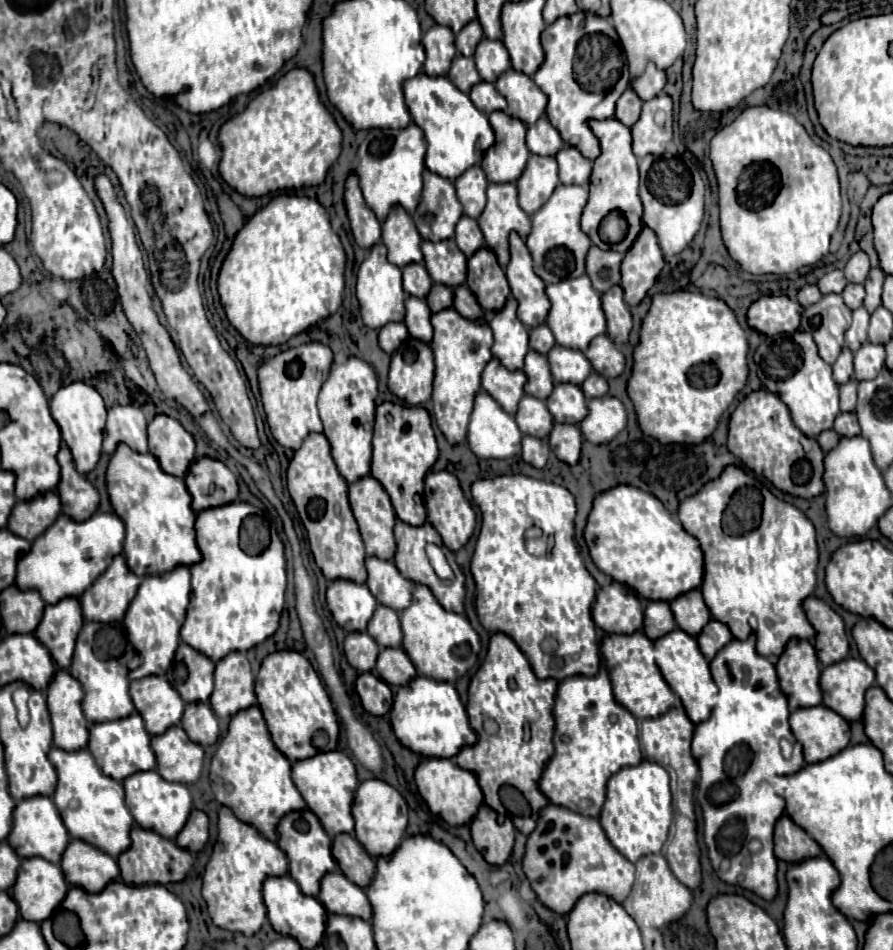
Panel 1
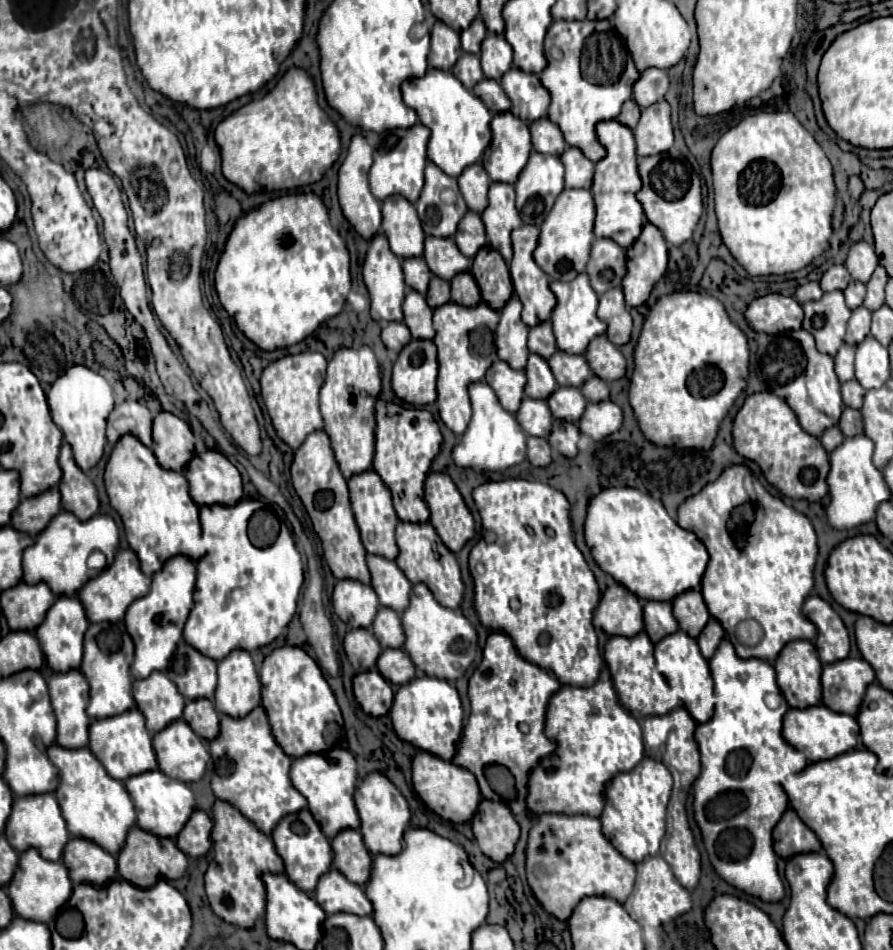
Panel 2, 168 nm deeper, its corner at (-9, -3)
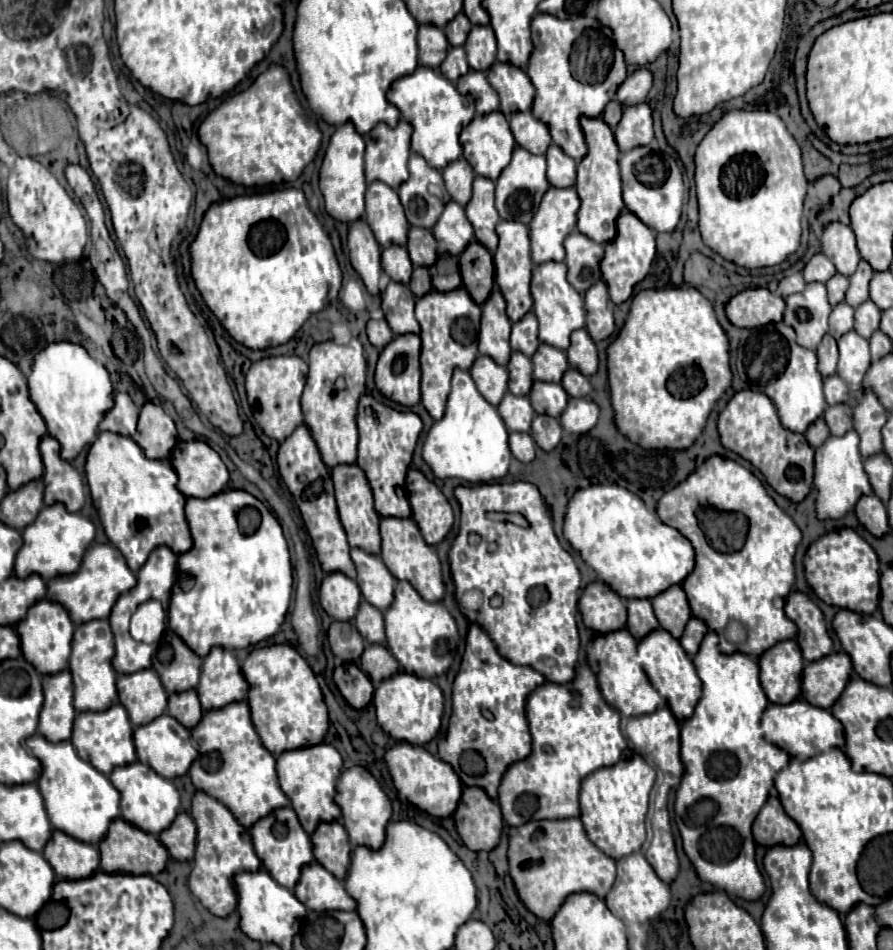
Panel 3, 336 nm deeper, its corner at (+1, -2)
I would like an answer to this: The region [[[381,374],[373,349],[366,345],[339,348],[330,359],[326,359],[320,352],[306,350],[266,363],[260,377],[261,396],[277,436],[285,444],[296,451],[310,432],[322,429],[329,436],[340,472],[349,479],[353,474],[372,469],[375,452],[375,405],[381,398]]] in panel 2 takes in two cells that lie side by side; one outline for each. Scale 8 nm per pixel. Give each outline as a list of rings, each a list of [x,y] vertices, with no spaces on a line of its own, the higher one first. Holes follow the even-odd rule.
[[[366,345],[339,348],[328,359],[325,382],[319,391],[324,423],[322,430],[329,436],[335,460],[346,479],[372,469],[375,452],[375,405],[381,398],[381,374],[373,349]]]
[[[310,350],[299,354],[285,355],[279,360],[266,363],[261,374],[261,396],[277,436],[288,444],[293,451],[314,430],[324,428],[320,411],[319,391],[325,382],[328,359],[320,352]]]

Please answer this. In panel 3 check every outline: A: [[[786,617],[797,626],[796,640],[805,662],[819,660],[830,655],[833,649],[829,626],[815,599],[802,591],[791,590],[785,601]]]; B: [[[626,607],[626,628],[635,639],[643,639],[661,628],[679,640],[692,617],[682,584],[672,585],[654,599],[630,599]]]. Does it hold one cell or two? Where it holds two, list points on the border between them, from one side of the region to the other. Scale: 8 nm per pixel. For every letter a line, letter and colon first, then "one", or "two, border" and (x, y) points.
A: one
B: two, border (650, 599), (654, 615), (660, 627)

